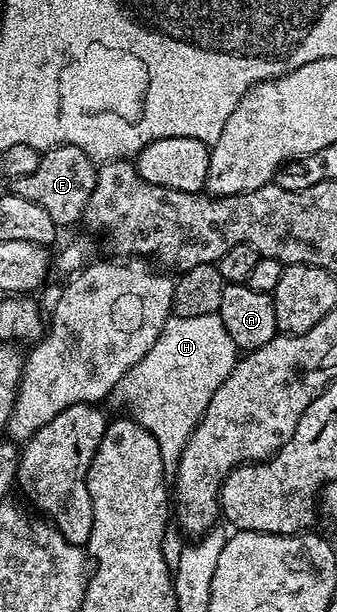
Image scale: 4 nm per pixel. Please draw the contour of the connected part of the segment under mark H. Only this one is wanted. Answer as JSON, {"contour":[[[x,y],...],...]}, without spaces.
{"contour":[[[217,313],[192,315],[191,317],[171,316],[160,331],[160,339],[116,383],[108,398],[109,404],[127,405],[129,416],[139,421],[160,443],[160,455],[167,470],[177,470],[178,460],[200,423],[216,387],[228,379],[234,365],[240,359],[238,345],[228,335],[228,327]]]}

